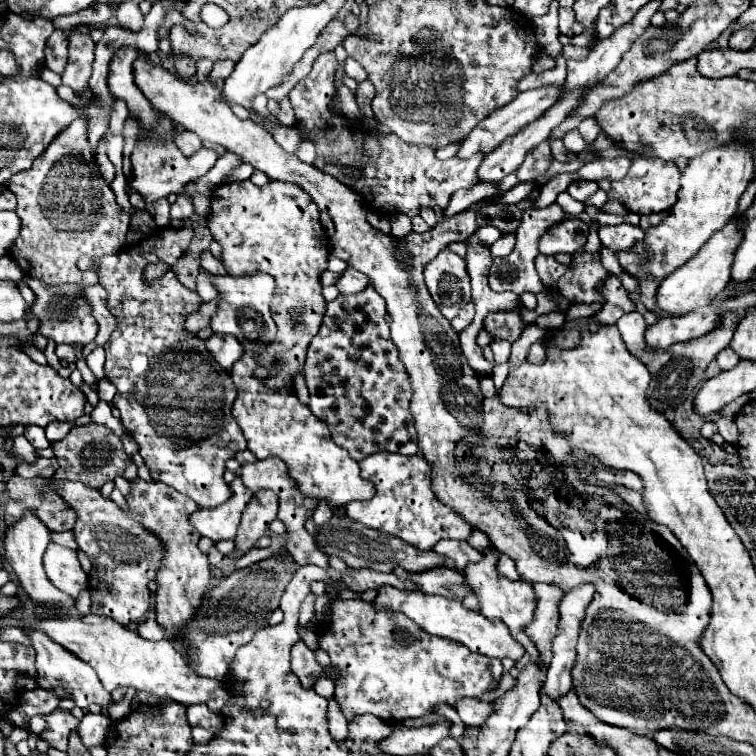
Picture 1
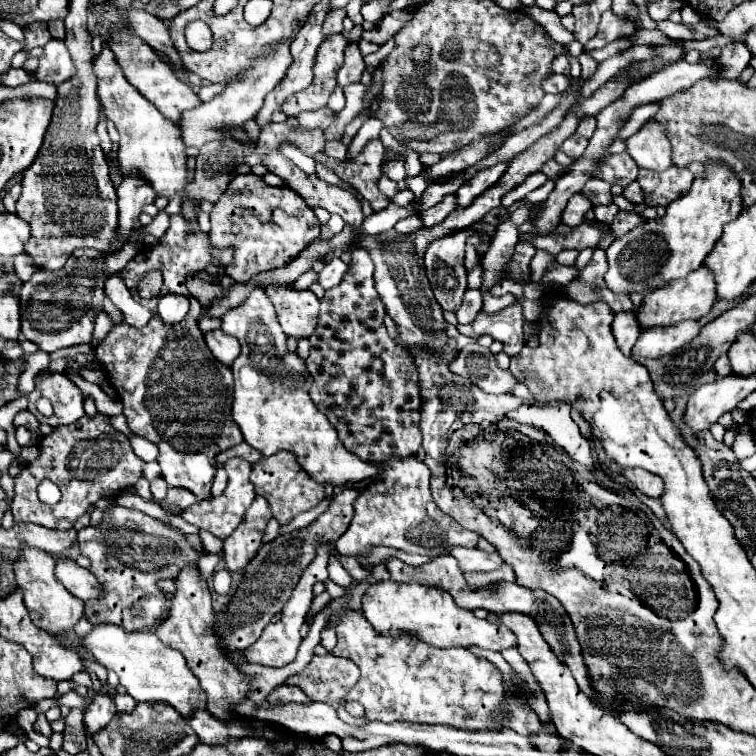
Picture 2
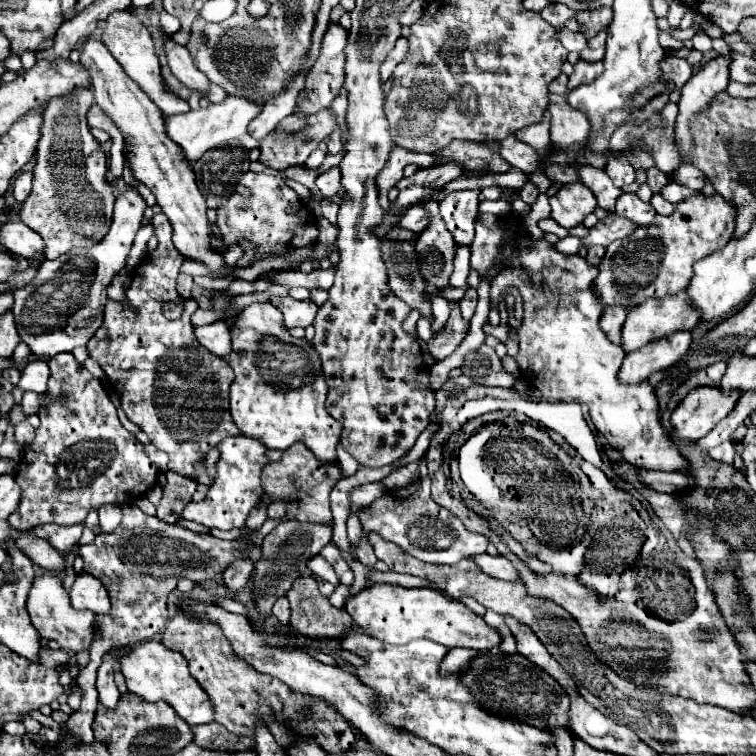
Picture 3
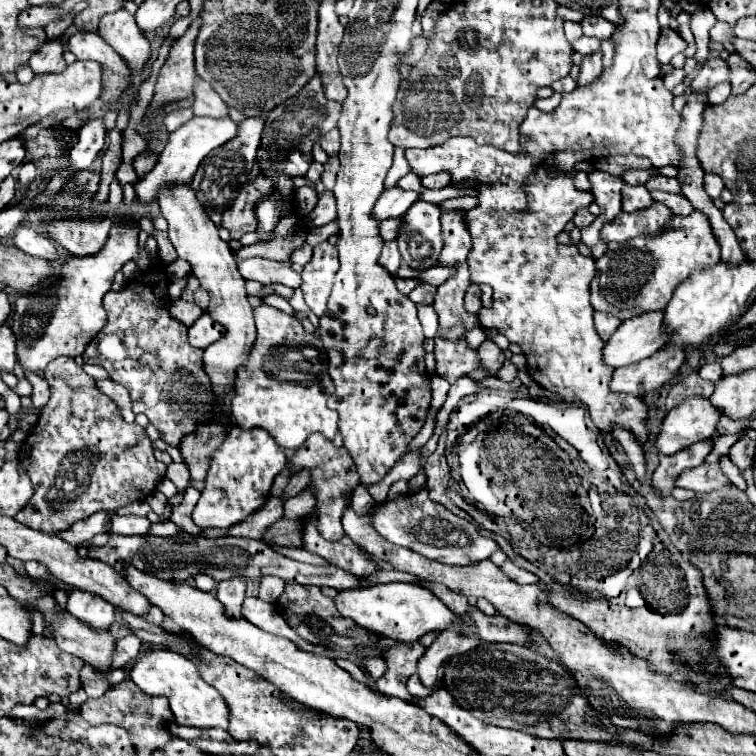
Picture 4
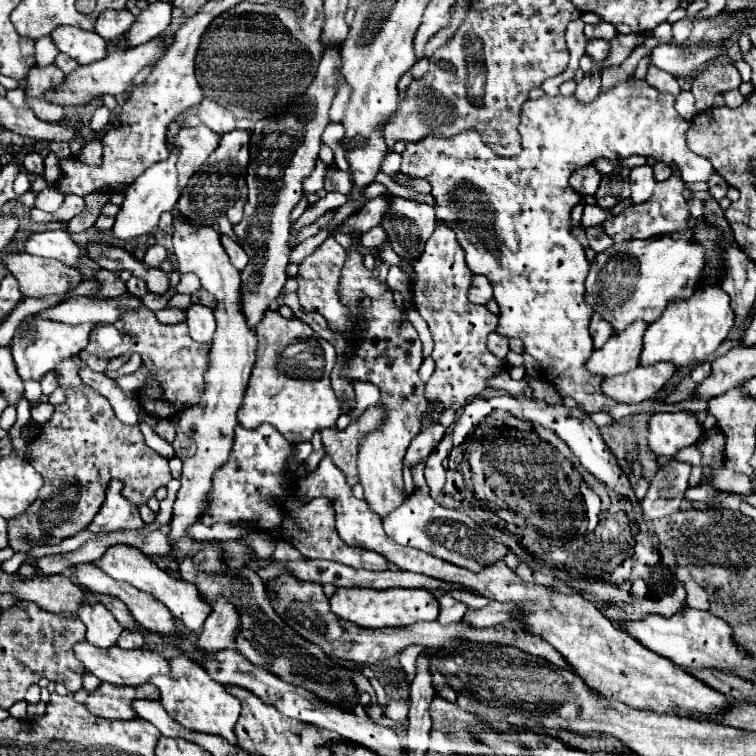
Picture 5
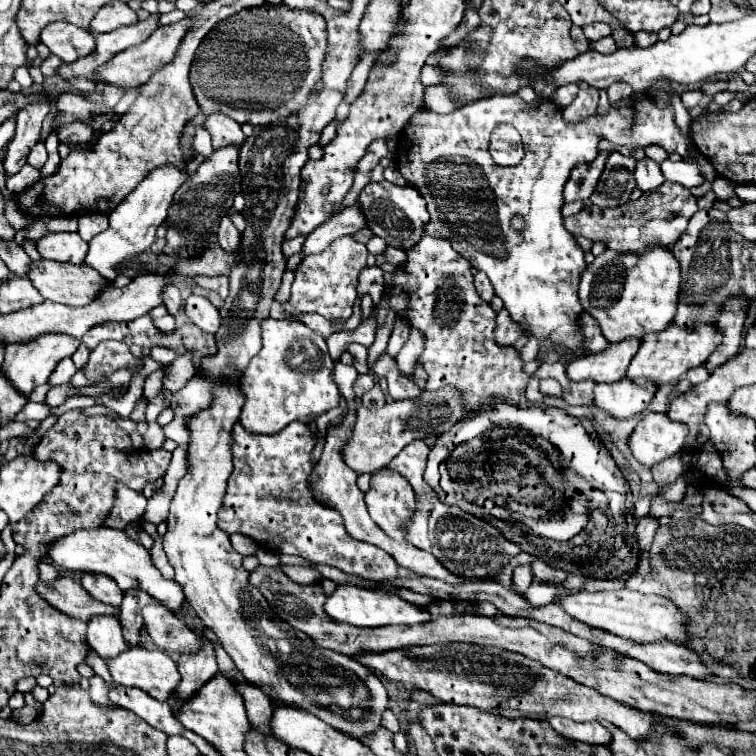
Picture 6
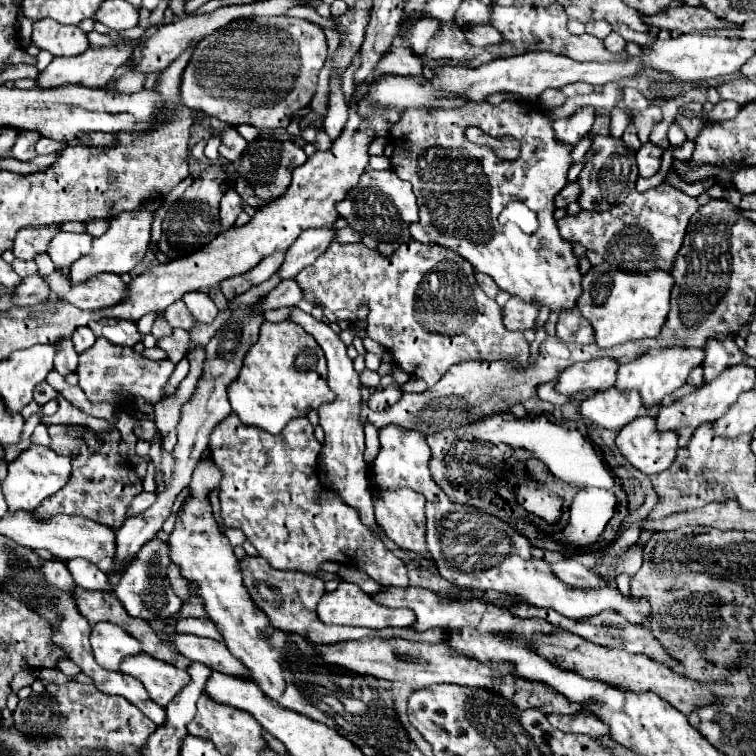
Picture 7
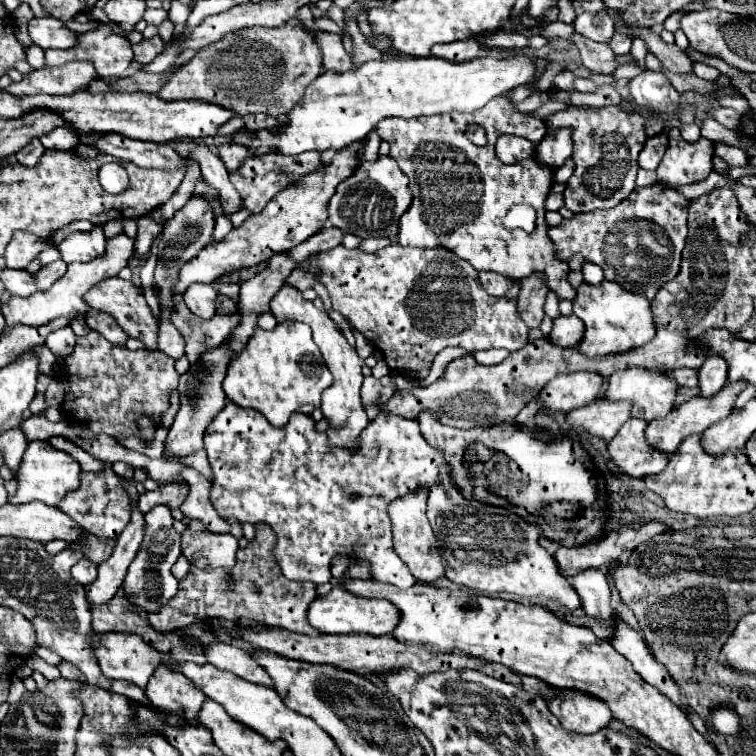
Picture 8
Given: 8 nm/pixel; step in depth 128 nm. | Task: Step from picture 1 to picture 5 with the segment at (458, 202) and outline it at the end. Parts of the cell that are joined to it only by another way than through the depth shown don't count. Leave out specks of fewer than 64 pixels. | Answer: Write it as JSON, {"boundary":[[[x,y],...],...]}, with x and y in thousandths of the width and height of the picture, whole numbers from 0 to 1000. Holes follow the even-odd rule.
{"boundary":[[[497,299],[497,302],[487,304],[487,307],[481,307],[476,317],[479,317],[479,323],[484,328],[495,328],[495,325],[503,325],[505,320],[511,320],[513,317],[513,310],[508,310],[508,302],[505,299]]]}

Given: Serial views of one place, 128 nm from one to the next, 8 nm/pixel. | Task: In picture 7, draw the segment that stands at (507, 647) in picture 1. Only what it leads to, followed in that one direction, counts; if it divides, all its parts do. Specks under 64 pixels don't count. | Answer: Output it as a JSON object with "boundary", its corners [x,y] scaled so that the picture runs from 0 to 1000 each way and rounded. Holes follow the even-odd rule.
{"boundary":[[[450,770],[450,775],[442,783],[431,783],[429,791],[421,796],[421,815],[429,825],[452,825],[452,828],[479,828],[479,831],[516,831],[516,828],[545,828],[550,823],[550,815],[545,807],[519,807],[513,802],[503,802],[500,796],[492,796],[492,788],[479,783],[471,772]]]}

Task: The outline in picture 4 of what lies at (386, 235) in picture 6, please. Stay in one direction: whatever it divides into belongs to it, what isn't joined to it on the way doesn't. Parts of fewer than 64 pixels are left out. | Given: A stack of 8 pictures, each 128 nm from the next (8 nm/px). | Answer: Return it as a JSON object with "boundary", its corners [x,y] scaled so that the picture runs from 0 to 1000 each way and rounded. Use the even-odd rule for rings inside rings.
{"boundary":[[[561,265],[545,270],[540,283],[534,283],[534,296],[526,312],[532,344],[548,357],[579,352],[577,341],[587,325],[582,310],[582,272]]]}

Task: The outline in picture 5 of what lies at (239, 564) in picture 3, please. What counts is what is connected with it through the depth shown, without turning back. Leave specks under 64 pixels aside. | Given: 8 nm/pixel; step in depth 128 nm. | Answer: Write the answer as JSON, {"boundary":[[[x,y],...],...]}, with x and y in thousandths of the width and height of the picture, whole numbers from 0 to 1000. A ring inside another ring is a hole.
{"boundary":[[[291,788],[280,804],[283,807],[270,825],[270,833],[265,836],[262,854],[272,862],[307,857],[310,833],[317,825],[317,815],[312,812],[312,804],[296,788]]]}

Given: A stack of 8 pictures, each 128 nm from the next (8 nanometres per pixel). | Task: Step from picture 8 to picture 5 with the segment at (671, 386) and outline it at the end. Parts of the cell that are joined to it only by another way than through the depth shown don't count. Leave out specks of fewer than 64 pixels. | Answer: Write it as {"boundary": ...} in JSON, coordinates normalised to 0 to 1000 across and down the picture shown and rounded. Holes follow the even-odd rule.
{"boundary":[[[952,373],[926,378],[918,384],[915,394],[907,394],[905,399],[889,399],[889,405],[884,405],[884,410],[878,410],[878,415],[868,426],[862,426],[862,431],[852,442],[847,481],[862,484],[876,476],[892,479],[897,487],[926,481],[958,452],[968,431],[971,410]]]}

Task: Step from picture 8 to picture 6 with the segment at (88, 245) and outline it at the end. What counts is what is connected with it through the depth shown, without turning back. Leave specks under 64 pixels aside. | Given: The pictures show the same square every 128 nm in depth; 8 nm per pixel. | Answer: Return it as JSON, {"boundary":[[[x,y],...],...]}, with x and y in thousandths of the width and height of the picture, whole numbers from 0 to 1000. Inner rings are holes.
{"boundary":[[[101,307],[61,310],[61,315],[53,315],[53,320],[48,320],[48,328],[56,341],[95,349],[108,349],[111,336],[116,333],[116,323]]]}

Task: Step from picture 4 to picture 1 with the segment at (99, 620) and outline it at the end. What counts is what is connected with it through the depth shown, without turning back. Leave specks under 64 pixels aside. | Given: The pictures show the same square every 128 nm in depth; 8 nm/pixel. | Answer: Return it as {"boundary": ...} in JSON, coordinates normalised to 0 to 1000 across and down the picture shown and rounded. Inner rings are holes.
{"boundary":[[[66,717],[58,733],[58,751],[66,770],[95,791],[101,791],[111,778],[116,778],[116,762],[111,759],[101,738],[101,728]]]}

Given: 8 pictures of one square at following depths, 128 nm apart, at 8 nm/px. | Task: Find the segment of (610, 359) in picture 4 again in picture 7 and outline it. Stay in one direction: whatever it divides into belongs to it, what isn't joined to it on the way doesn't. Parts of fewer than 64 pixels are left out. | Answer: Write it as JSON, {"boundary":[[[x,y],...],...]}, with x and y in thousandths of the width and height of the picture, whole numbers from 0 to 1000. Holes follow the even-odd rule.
{"boundary":[[[788,474],[783,479],[762,479],[762,484],[751,484],[738,500],[735,519],[746,524],[759,524],[772,516],[802,516],[815,508],[815,492],[820,481],[807,474]]]}

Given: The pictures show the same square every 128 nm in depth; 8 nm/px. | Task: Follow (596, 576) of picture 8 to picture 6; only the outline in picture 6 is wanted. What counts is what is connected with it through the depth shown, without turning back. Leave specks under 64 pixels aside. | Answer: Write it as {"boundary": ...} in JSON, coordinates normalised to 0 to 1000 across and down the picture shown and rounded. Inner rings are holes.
{"boundary":[[[706,741],[701,749],[704,749],[704,765],[706,765],[709,770],[730,770],[730,772],[735,772],[735,770],[743,770],[743,767],[751,762],[751,759],[743,757],[743,754],[728,751],[728,749],[720,746],[717,741]]]}

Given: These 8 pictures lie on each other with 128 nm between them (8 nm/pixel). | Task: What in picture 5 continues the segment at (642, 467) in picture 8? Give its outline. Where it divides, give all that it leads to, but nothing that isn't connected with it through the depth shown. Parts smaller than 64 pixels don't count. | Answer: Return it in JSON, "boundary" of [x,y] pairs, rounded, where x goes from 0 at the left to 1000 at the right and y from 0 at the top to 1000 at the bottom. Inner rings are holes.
{"boundary":[[[873,545],[857,561],[857,587],[870,603],[894,603],[897,595],[918,590],[929,571],[918,545]]]}

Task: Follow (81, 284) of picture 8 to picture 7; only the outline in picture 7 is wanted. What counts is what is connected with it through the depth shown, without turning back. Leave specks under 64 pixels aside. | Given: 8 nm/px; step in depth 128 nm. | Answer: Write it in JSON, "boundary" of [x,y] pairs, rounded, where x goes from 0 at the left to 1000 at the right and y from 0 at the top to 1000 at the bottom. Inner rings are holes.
{"boundary":[[[201,262],[201,267],[196,267],[196,272],[185,272],[185,278],[169,280],[169,283],[156,283],[153,288],[148,288],[146,302],[132,312],[122,317],[122,331],[119,336],[114,336],[111,341],[101,344],[93,354],[93,368],[95,373],[108,373],[116,370],[132,360],[148,360],[148,362],[164,362],[172,360],[183,347],[188,347],[188,341],[193,339],[196,328],[198,328],[198,304],[201,304],[201,294],[204,294],[204,280],[214,272],[217,262]]]}

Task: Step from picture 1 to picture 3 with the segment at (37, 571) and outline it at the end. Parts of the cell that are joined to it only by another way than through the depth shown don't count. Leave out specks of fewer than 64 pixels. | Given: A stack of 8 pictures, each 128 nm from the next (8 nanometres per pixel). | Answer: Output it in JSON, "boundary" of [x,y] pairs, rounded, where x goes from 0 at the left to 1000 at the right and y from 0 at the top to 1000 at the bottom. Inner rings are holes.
{"boundary":[[[53,759],[45,765],[42,778],[37,783],[37,812],[42,817],[45,831],[53,836],[56,844],[61,847],[71,847],[79,852],[79,857],[90,857],[98,862],[106,860],[116,860],[122,852],[122,841],[124,841],[124,812],[119,807],[101,807],[93,799],[90,783],[82,775],[82,767],[71,759]]]}

